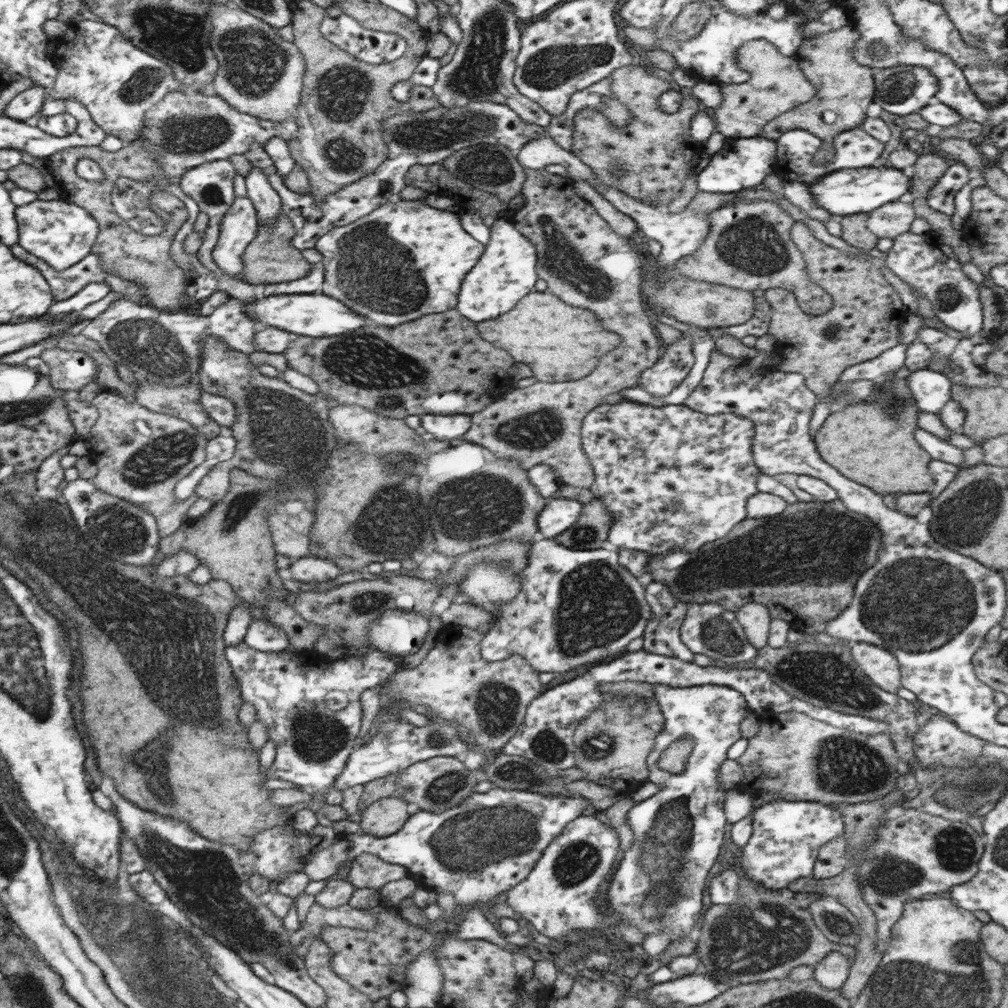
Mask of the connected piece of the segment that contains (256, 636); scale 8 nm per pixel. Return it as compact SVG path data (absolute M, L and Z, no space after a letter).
M262 618L250 624L244 642L260 652L278 653L290 647L286 632Z

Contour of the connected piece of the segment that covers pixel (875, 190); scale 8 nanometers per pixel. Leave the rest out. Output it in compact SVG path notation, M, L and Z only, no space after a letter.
M880 163L874 167L836 170L818 178L815 184L807 186L807 190L824 210L841 218L869 213L882 205L898 201L900 196L909 192L910 186L909 177L903 171Z

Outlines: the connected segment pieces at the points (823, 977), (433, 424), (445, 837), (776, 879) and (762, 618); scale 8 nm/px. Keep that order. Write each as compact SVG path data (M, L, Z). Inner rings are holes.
M832 951L814 966L813 976L824 988L838 990L849 976L851 963L846 955Z
M426 413L421 417L421 431L434 435L438 441L463 438L471 425L471 415L466 413Z
M493 786L488 792L472 793L458 806L441 813L412 809L404 826L390 836L380 838L363 833L343 834L335 841L330 841L320 852L316 852L302 872L306 873L311 881L325 880L335 875L339 868L351 867L358 855L372 853L386 863L405 867L408 874L414 877L417 886L436 890L440 901L444 891L450 891L454 893L456 904L471 905L472 908L474 905L480 905L480 902L485 902L486 906L493 906L495 895L509 891L526 879L546 846L562 834L566 824L582 815L583 801L582 797L542 796L538 792L506 790Z
M772 800L768 804L762 804L760 808L753 808L752 813L752 834L742 848L738 869L743 876L762 882L768 889L783 889L794 880L812 875L820 847L845 833L842 812L836 806L816 801Z
M756 602L742 605L735 612L737 622L742 626L746 639L753 648L762 649L767 645L769 627L772 622L769 609Z

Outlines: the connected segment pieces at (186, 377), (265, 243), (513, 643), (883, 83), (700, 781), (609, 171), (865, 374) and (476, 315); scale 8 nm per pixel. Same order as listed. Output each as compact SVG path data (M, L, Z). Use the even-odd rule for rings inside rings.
M228 294L228 300L217 307L212 314L202 316L196 312L169 312L158 308L157 305L140 305L123 298L114 300L106 310L98 314L94 319L83 321L83 328L79 334L92 338L99 343L102 351L108 355L115 363L123 362L137 375L148 377L149 380L156 381L157 384L165 386L181 386L186 382L198 381L201 368L201 356L205 348L206 339L210 335L220 337L226 341L226 345L231 349L246 353L253 357L258 351L254 345L257 331L260 329L254 320L250 319L249 313L245 310L245 302L238 300Z
M280 212L276 219L276 227L268 229L266 225L259 225L258 235L246 248L243 254L244 277L250 284L270 284L282 281L298 280L308 276L312 270L312 264L304 259L301 252L291 246L294 236L294 225L286 215Z
M542 539L536 542L532 542L531 548L528 554L528 564L526 568L519 571L518 577L523 582L521 592L518 597L511 601L509 604L500 605L500 611L502 612L501 617L495 617L494 628L488 630L484 635L481 643L477 646L481 658L484 661L497 662L505 660L506 658L512 657L513 655L524 658L534 671L538 673L550 672L562 674L568 672L568 670L574 670L576 666L582 666L582 664L590 664L590 662L600 662L612 654L618 654L618 652L624 652L627 644L641 638L643 636L645 627L647 626L648 620L651 618L651 609L645 600L645 589L638 577L632 575L632 573L619 563L619 552L606 550L604 548L597 549L571 549L558 544L555 539Z
M898 65L890 68L875 70L873 73L876 92L873 101L882 107L882 110L904 117L912 113L918 113L931 102L935 101L938 86L938 78L926 67Z
M653 684L655 698L665 718L665 728L658 734L656 743L646 759L649 774L647 781L660 786L660 791L653 797L633 805L626 814L626 821L635 836L635 842L623 852L618 869L607 885L606 902L613 928L619 929L626 921L636 924L645 935L666 931L672 940L696 934L702 915L702 894L710 877L716 872L716 858L724 843L726 819L724 798L726 789L718 781L720 764L727 759L727 752L732 744L741 739L739 730L744 717L752 710L744 696L735 688L703 684L700 686L672 687L666 684ZM682 738L694 738L694 748L686 760L685 769L679 774L671 774L658 766L662 751L670 743Z
M628 65L610 74L612 79L612 99L625 104L629 112L633 115L632 123L625 128L617 128L608 124L606 128L606 117L596 109L584 109L575 116L574 135L575 144L570 150L580 161L584 162L593 170L593 175L600 181L599 184L614 188L623 194L631 196L641 203L647 205L668 206L674 198L681 195L685 181L691 175L691 169L694 166L694 158L704 154L702 144L691 138L691 121L696 112L700 113L704 107L700 100L691 94L681 94L682 102L677 112L667 114L659 106L658 98L665 92L672 90L672 84L668 80L663 80L652 75L649 67L638 65ZM619 170L621 176L616 179L613 172Z
M898 344L884 351L875 359L870 359L847 368L840 375L840 382L856 382L856 380L880 380L892 376L896 371L905 368L907 344Z
M503 218L490 228L490 242L476 266L464 277L455 306L462 316L477 323L508 312L520 298L535 290L534 284L539 279L536 272L537 251L527 237Z

